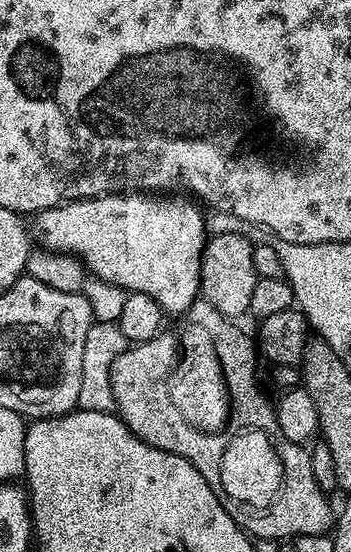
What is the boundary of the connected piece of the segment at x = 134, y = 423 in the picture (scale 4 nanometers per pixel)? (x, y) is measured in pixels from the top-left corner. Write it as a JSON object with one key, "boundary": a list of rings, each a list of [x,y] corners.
{"boundary":[[[158,332],[157,336],[152,337],[149,341],[130,344],[115,359],[115,363],[111,367],[111,391],[113,392],[113,403],[115,412],[121,418],[121,422],[128,427],[142,441],[151,447],[155,447],[159,451],[167,451],[179,455],[183,459],[190,461],[199,471],[199,475],[203,475],[203,479],[207,479],[207,483],[212,490],[217,491],[219,482],[216,481],[216,468],[218,458],[218,444],[214,440],[210,440],[203,436],[203,433],[194,433],[185,425],[185,421],[174,412],[173,405],[166,398],[165,375],[169,370],[169,362],[173,359],[173,351],[179,347],[179,341],[176,336]]]}

